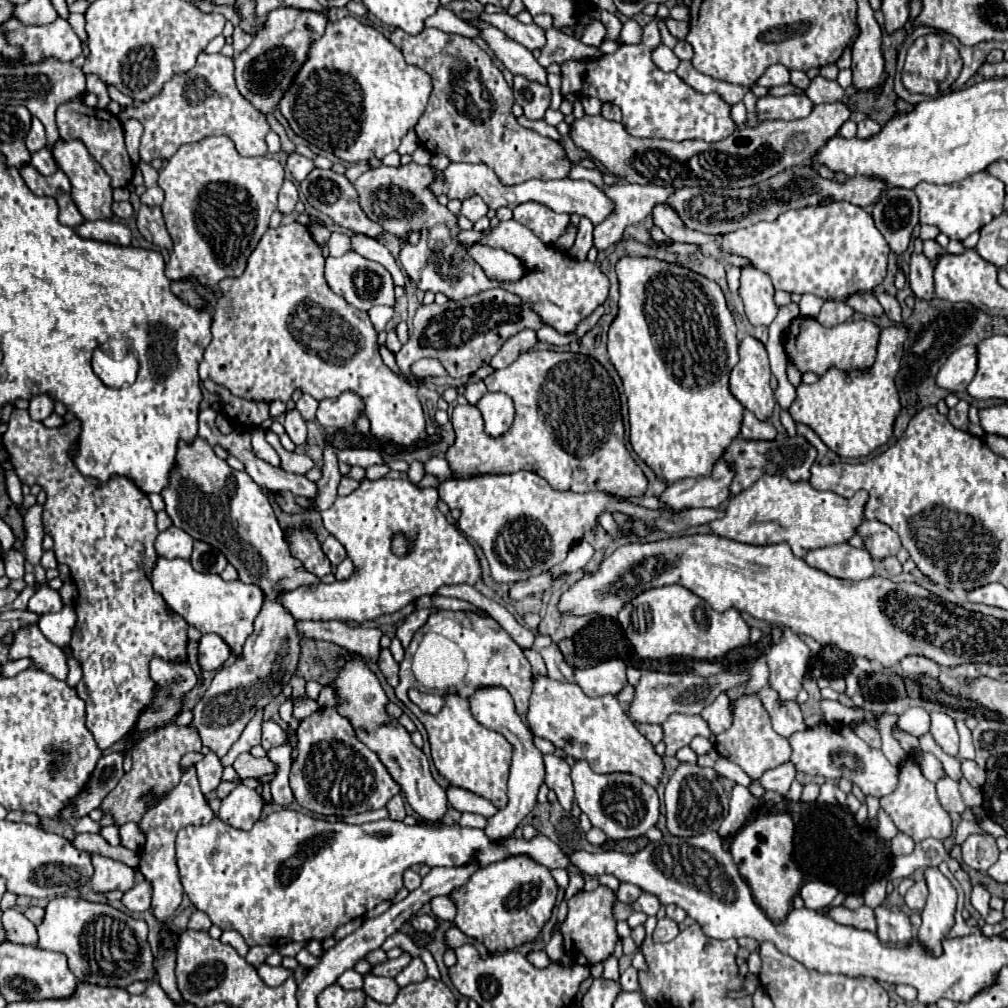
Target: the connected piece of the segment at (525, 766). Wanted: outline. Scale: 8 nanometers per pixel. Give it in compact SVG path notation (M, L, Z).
M485 686L485 688L477 688L471 696L469 696L469 706L471 706L471 714L473 718L493 730L499 732L507 738L507 742L513 746L513 764L511 764L511 774L509 774L509 804L499 810L493 818L489 818L489 824L485 828L487 836L493 840L503 840L507 836L513 834L513 830L517 828L517 824L531 812L531 808L537 804L537 790L543 784L545 778L545 768L543 768L543 754L541 750L535 748L533 744L533 734L527 728L527 724L523 722L523 718L517 714L515 704L511 694L505 688L499 686Z

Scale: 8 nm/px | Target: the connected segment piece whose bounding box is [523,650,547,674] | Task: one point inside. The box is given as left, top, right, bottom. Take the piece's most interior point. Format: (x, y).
(533, 656)

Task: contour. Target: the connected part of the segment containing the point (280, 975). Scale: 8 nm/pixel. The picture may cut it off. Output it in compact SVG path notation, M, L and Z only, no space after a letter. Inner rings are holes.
M261 964L259 968L257 968L257 976L267 984L267 986L271 986L271 988L275 988L275 986L281 986L289 976L293 976L293 972L289 972L289 970L285 970L283 966L277 966L277 968L273 968L273 966L267 966L267 964Z

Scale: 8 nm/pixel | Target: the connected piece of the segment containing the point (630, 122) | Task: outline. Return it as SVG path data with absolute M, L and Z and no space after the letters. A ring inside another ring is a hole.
M655 16L649 24L643 26L643 40L639 44L633 44L633 46L623 44L623 46L619 46L619 50L615 54L605 54L601 58L593 58L589 61L569 60L561 64L562 96L568 93L578 95L583 89L583 94L587 94L587 96L591 94L591 96L599 98L601 102L617 104L623 114L623 124L631 136L665 138L665 140L673 140L673 142L683 142L683 140L717 142L717 140L731 136L731 132L735 132L735 122L731 118L731 104L727 104L717 92L711 92L711 94L695 92L691 86L687 86L683 80L679 80L679 76L675 72L663 72L653 64L651 52L661 44L661 34L659 34L657 24L659 24L659 18Z

